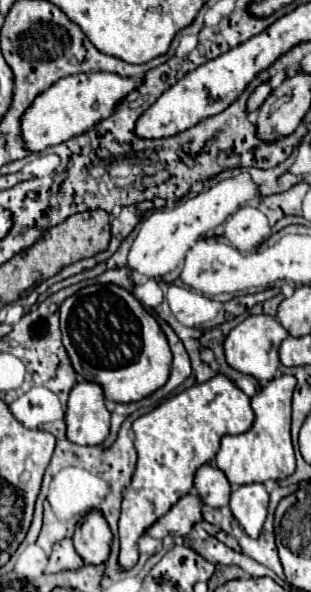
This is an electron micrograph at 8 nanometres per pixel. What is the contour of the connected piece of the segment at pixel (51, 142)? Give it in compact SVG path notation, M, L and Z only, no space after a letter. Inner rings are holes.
M85 72L85 74L73 74L73 76L67 76L67 78L61 78L59 82L55 82L49 90L45 90L43 94L39 94L35 98L35 102L27 108L27 112L23 114L23 120L21 120L21 130L23 130L23 140L25 140L25 146L31 150L31 152L41 152L49 146L55 146L55 144L61 144L73 136L79 136L87 130L91 130L95 124L99 124L103 118L109 118L115 110L115 106L129 94L133 92L135 88L139 88L143 84L143 76L139 78L133 78L133 76L115 76L113 72Z

